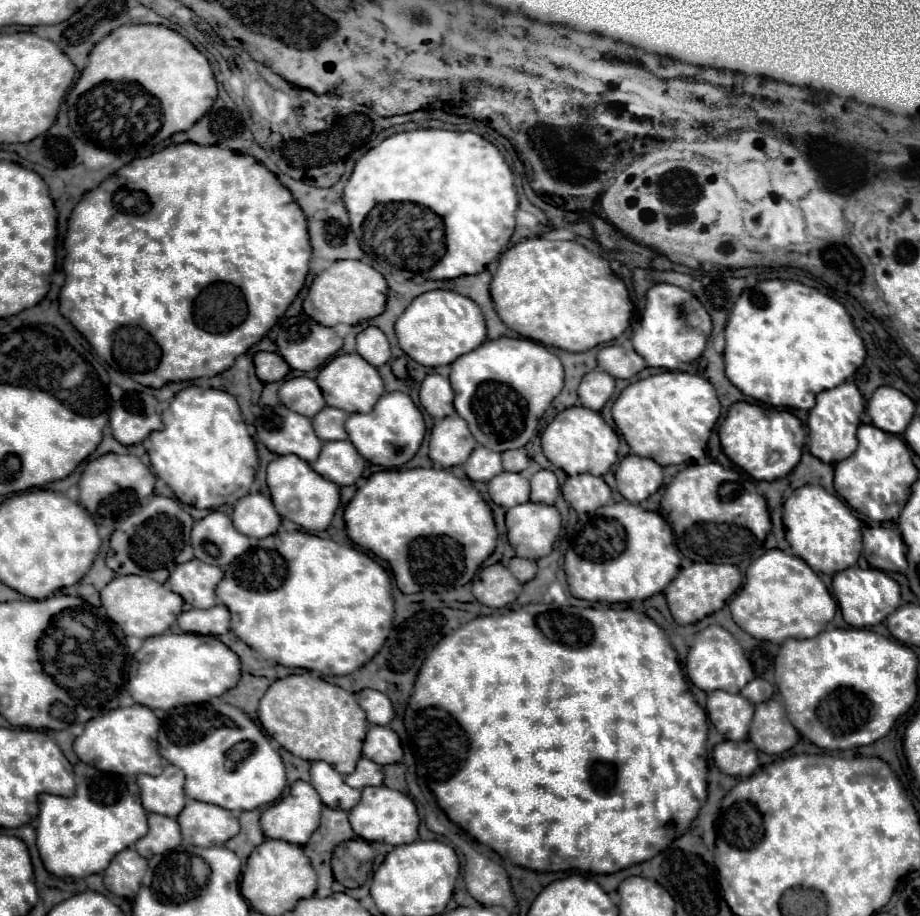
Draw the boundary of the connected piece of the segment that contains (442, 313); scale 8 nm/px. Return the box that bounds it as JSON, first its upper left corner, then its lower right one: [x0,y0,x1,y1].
[395,290,487,368]

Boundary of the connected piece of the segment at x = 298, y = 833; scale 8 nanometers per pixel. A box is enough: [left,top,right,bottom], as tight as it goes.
[261,780,323,846]

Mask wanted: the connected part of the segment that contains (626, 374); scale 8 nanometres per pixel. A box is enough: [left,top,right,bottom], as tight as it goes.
[597,346,645,378]

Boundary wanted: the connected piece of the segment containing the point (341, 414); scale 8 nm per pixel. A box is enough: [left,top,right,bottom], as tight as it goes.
[311,406,349,442]

